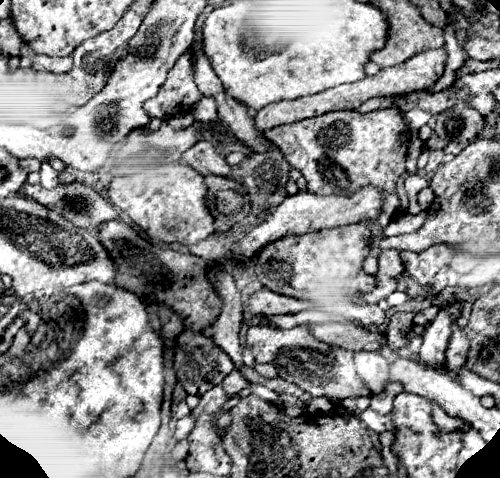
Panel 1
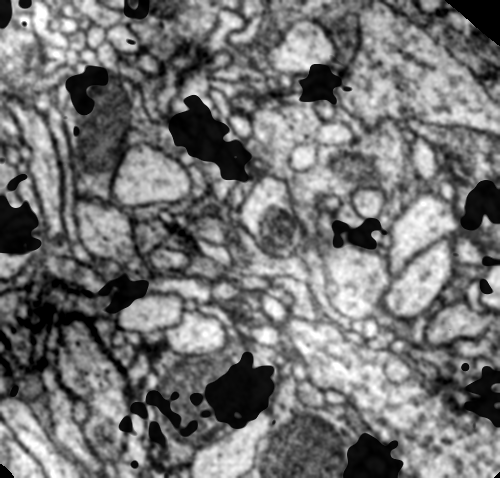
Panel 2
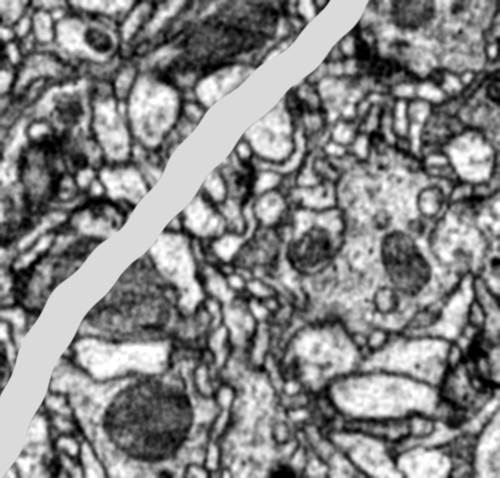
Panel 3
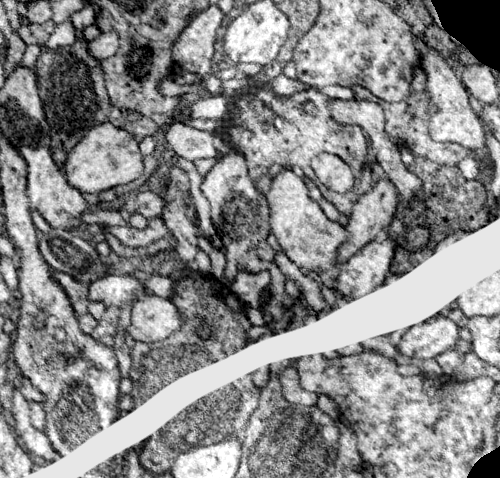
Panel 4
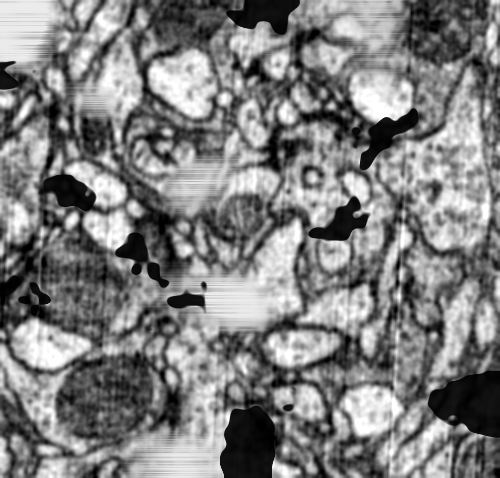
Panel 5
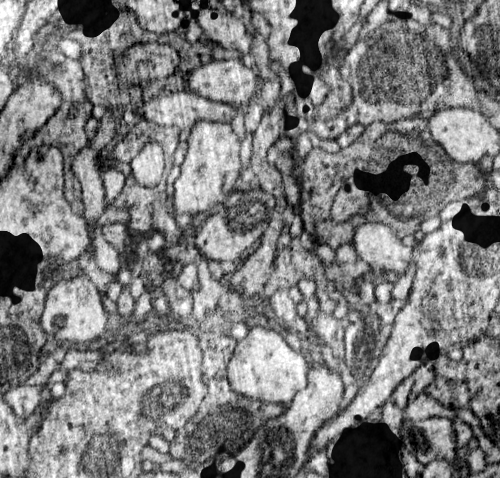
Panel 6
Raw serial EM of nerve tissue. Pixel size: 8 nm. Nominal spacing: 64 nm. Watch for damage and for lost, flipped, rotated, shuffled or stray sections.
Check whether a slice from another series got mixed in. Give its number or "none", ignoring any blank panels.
1

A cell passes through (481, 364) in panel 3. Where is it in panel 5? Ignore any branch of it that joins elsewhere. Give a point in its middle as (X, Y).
(431, 272)

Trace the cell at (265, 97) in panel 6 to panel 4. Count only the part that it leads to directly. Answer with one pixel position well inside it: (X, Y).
(308, 286)

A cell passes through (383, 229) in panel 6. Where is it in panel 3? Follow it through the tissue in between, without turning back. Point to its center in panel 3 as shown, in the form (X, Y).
(170, 250)

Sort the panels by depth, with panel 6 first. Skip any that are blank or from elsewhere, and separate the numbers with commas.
6, 4, 5, 2, 3

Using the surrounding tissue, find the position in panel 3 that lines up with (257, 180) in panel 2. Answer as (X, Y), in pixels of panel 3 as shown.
(333, 204)

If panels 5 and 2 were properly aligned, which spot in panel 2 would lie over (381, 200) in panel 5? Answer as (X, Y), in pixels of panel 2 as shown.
(370, 129)

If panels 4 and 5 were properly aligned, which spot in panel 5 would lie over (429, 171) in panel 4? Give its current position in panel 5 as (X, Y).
(402, 320)

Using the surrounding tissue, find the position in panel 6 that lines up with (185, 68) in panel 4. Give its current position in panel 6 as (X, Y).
(138, 355)

